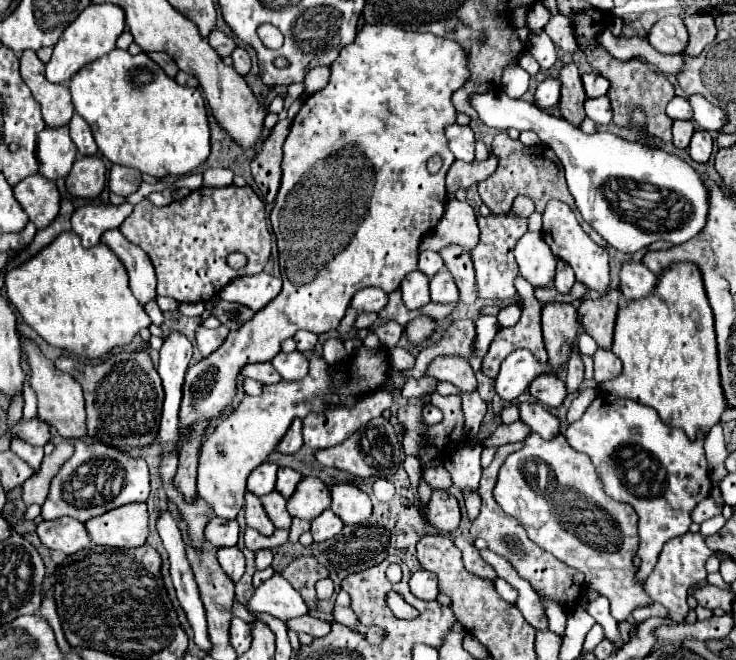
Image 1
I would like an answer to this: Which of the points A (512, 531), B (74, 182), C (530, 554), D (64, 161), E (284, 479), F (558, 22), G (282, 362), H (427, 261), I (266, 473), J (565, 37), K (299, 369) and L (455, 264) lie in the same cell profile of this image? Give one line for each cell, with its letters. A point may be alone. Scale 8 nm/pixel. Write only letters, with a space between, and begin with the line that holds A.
A C
B
D
E
F J
G K
H
I
L

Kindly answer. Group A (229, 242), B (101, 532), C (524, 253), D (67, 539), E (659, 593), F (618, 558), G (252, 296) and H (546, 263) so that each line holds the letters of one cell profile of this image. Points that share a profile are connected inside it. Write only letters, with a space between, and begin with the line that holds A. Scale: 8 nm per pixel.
A
B
C H
D
E
F
G

